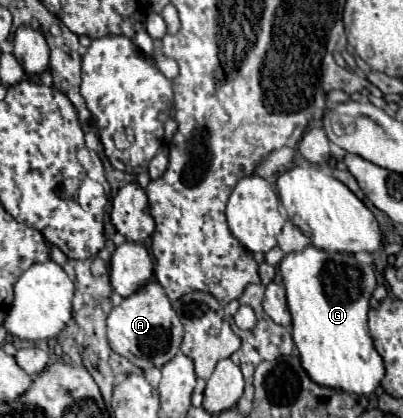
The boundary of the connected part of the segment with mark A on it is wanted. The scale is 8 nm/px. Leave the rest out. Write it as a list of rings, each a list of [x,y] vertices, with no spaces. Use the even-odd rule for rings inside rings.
[[[148,282],[138,292],[124,298],[120,306],[112,308],[108,314],[108,342],[116,354],[124,356],[142,370],[150,370],[154,366],[162,368],[178,354],[182,342],[182,322],[158,282]]]

